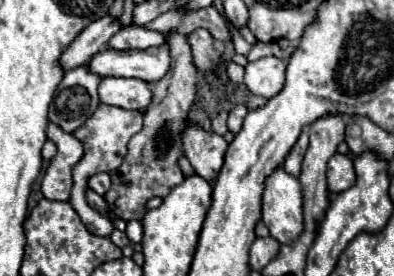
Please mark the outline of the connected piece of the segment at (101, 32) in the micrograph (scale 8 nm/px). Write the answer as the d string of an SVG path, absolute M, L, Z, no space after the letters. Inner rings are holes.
M104 16L100 20L90 22L74 40L72 44L62 52L60 56L60 66L64 72L86 64L86 60L90 60L90 56L94 56L94 52L100 52L102 48L106 48L110 36L114 36L120 30L118 20Z

